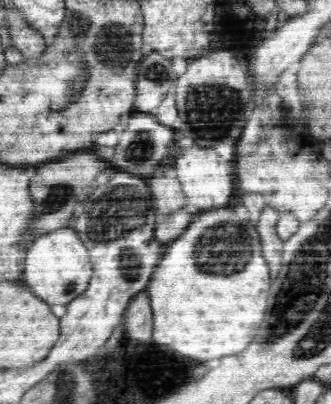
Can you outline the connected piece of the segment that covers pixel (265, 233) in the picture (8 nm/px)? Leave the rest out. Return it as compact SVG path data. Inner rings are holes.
M265 208L261 212L261 220L257 224L259 228L259 238L263 244L263 256L267 260L267 264L271 264L271 280L275 280L275 276L279 274L281 268L281 252L283 252L283 242L277 236L277 212L271 208Z

